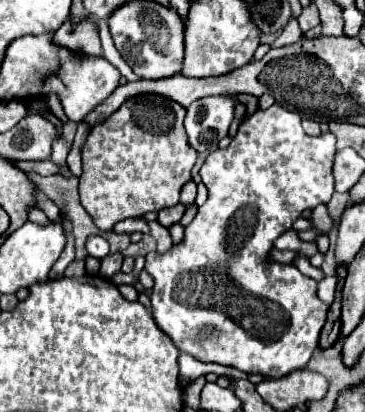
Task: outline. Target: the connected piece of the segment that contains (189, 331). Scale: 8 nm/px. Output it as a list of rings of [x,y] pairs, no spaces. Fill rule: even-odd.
[[[274,103],[270,109],[260,109],[256,111],[252,117],[248,117],[236,137],[230,141],[230,145],[226,149],[216,149],[212,151],[202,169],[200,169],[200,177],[204,181],[204,185],[208,187],[208,199],[206,203],[198,209],[198,215],[194,217],[194,221],[186,227],[184,231],[184,239],[172,247],[170,251],[166,251],[164,255],[160,253],[148,253],[146,255],[146,265],[144,265],[144,271],[148,271],[148,275],[154,279],[154,285],[152,285],[152,293],[150,293],[150,301],[152,301],[152,317],[156,321],[156,325],[174,341],[174,345],[192,355],[194,359],[198,361],[210,361],[210,363],[220,363],[220,365],[228,365],[228,367],[236,367],[240,369],[242,373],[246,375],[264,375],[264,377],[284,377],[288,375],[290,371],[298,371],[298,369],[304,369],[310,361],[310,357],[314,355],[314,351],[318,349],[318,335],[320,335],[320,329],[326,321],[326,313],[328,313],[328,305],[324,305],[316,291],[318,291],[318,283],[306,275],[302,275],[296,267],[290,267],[290,265],[284,265],[281,263],[272,263],[268,261],[270,257],[270,251],[274,247],[274,241],[288,229],[292,229],[294,221],[306,211],[306,209],[314,209],[316,205],[320,203],[328,203],[332,193],[334,193],[334,177],[332,177],[332,161],[334,161],[334,153],[336,153],[336,137],[332,133],[322,133],[320,137],[308,137],[302,129],[302,117],[296,113],[296,111],[288,111],[284,109],[282,105]],[[210,273],[214,275],[228,275],[236,285],[210,285]]]

